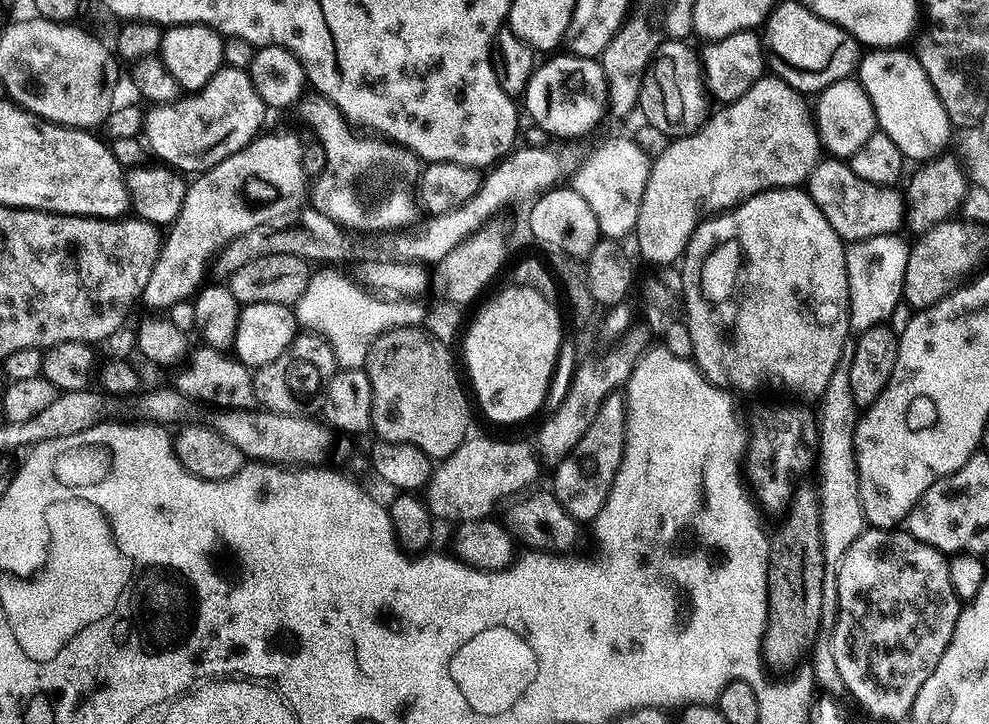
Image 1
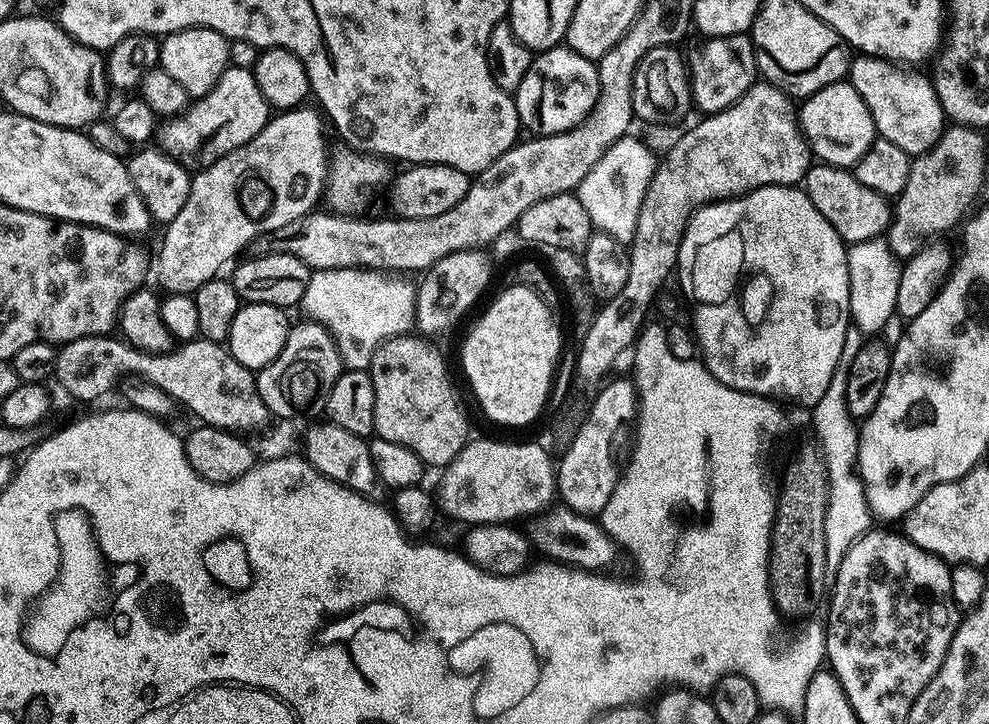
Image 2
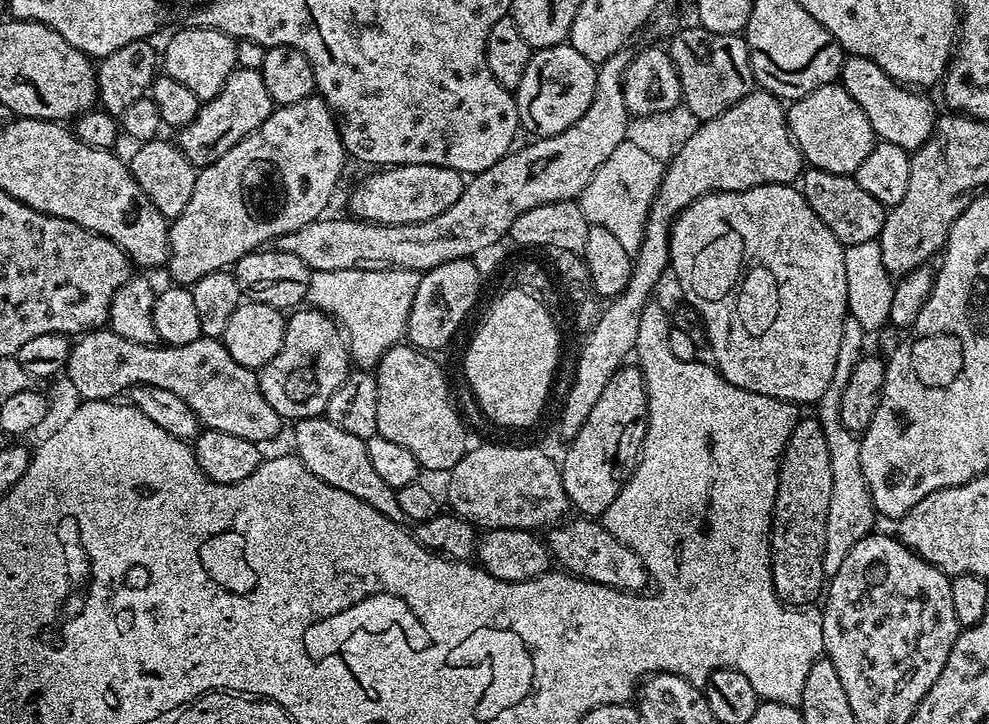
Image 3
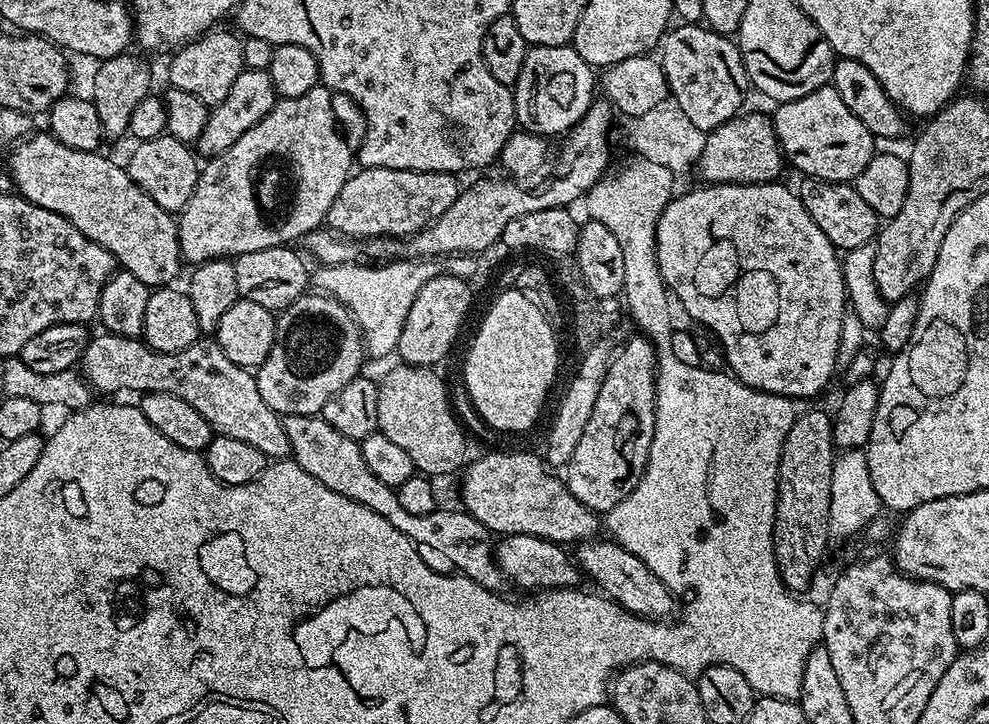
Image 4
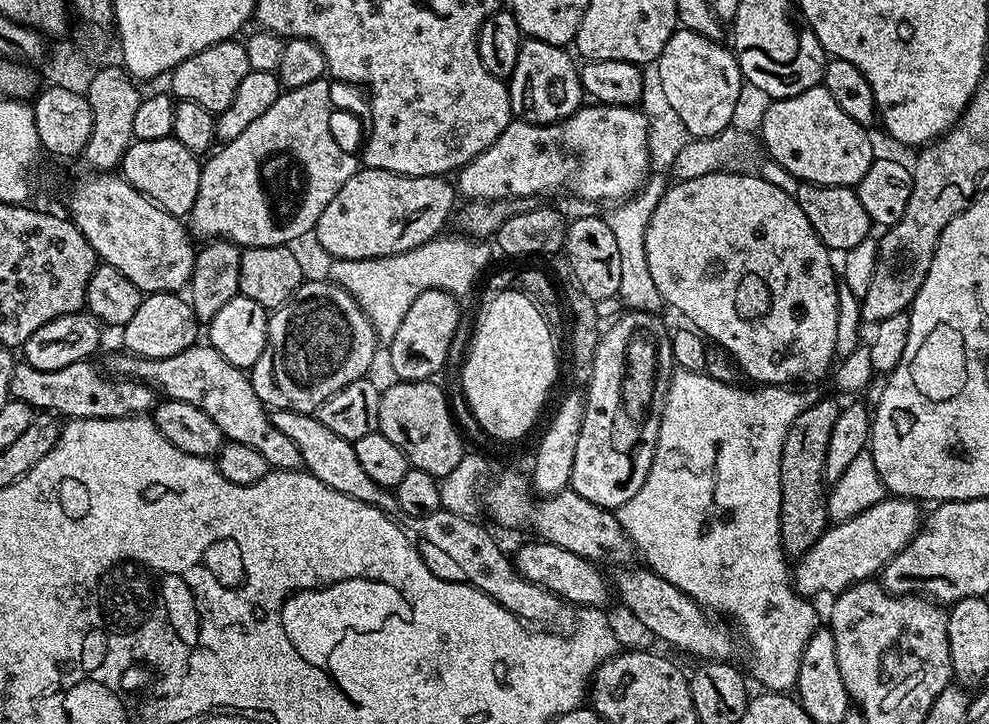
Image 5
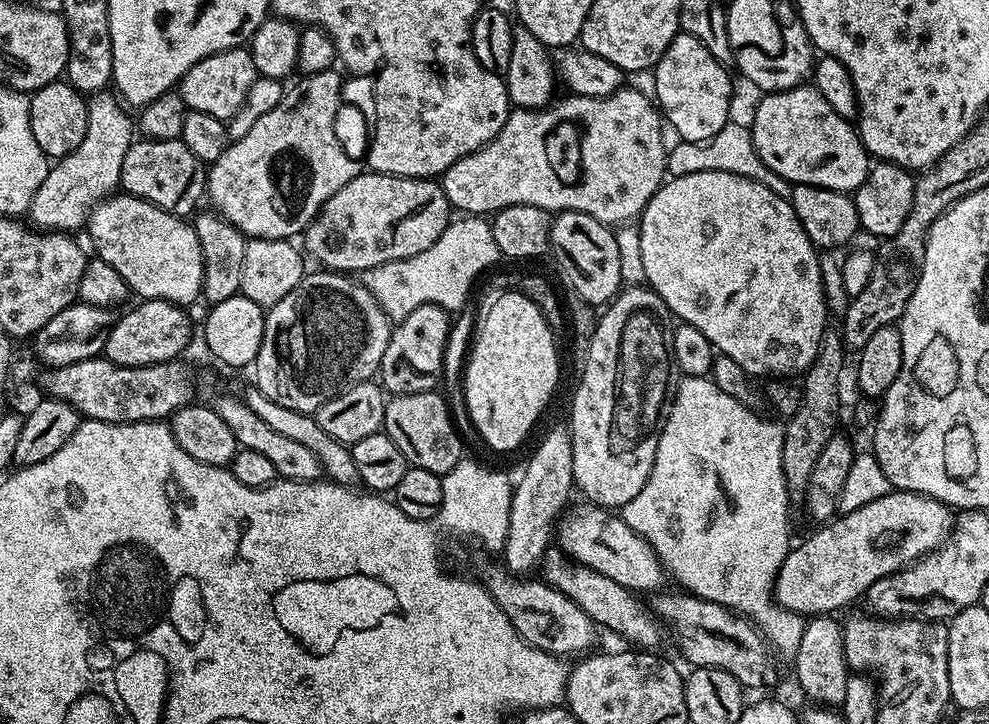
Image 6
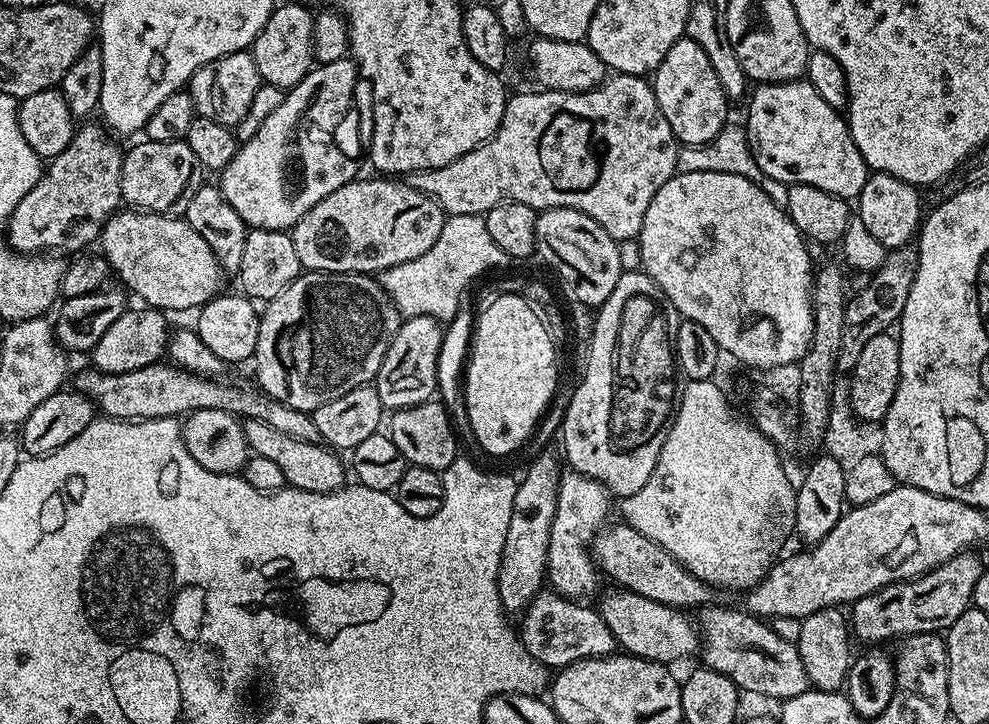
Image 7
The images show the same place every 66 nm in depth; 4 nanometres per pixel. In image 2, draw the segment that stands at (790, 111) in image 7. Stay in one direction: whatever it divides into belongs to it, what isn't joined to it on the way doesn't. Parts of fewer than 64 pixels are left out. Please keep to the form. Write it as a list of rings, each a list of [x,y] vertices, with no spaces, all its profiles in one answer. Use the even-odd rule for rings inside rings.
[[[847,79],[834,82],[807,97],[799,105],[798,119],[813,157],[834,168],[851,169],[878,138],[876,123],[866,102],[862,102],[862,94],[858,94],[858,90],[854,90],[854,86]]]

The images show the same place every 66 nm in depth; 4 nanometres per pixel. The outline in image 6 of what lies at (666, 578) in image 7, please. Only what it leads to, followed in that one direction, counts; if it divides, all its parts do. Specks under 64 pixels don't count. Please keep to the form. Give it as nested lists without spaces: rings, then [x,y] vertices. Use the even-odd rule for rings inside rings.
[[[599,506],[584,507],[588,508],[578,509],[573,516],[561,515],[558,521],[559,547],[577,564],[584,564],[598,574],[606,574],[606,578],[618,582],[618,586],[637,594],[652,594],[663,589],[666,569],[646,538],[626,526],[623,515],[613,514]]]

